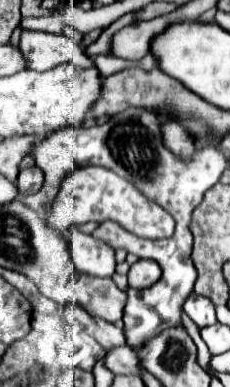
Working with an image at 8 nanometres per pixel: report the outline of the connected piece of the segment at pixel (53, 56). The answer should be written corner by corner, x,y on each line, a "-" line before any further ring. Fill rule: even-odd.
24,31
20,37
20,49
24,49
24,57
28,57
28,69
36,71
46,71
60,63
94,67
78,43
64,35

